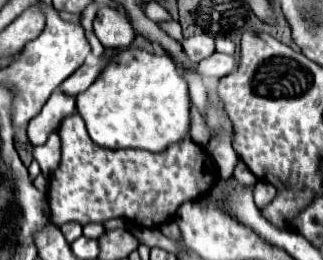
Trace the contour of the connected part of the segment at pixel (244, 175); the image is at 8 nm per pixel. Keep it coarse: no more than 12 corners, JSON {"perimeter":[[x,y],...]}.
{"perimeter":[[243,161],[237,163],[235,175],[241,185],[253,187],[255,175]]}

